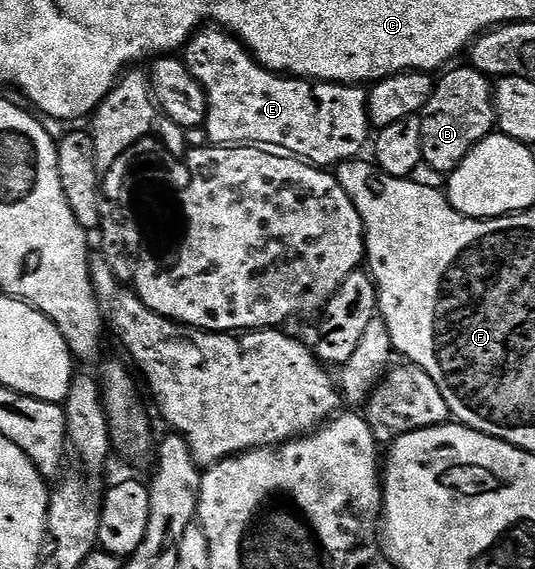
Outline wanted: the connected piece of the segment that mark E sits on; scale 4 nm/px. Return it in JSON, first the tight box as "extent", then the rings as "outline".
{"extent":[181,25,372,169],"outline":[[[213,25],[191,35],[181,52],[188,73],[200,81],[208,97],[205,129],[207,140],[214,145],[265,145],[270,149],[305,159],[323,169],[337,168],[339,163],[359,158],[362,146],[372,135],[370,114],[366,108],[368,91],[365,86],[349,83],[320,83],[277,74],[260,66],[239,39],[229,31]]]}

